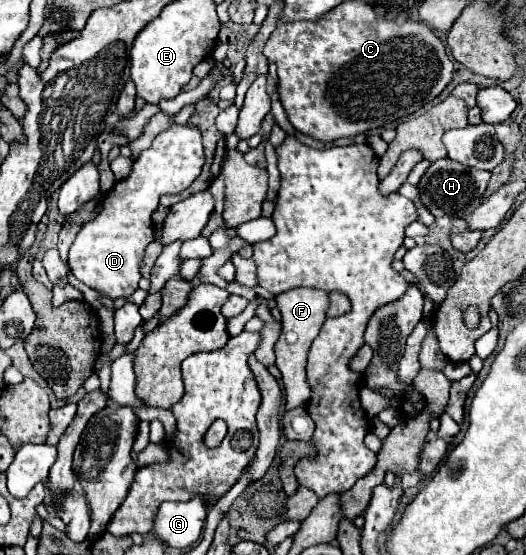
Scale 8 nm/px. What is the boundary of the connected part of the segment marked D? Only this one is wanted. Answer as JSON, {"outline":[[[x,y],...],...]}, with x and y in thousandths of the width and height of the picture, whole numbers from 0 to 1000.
{"outline":[[[329,223],[317,238],[306,238],[291,252],[291,263],[260,285],[249,314],[200,350],[192,386],[165,400],[146,422],[131,450],[131,479],[143,501],[177,523],[192,523],[211,541],[249,533],[268,505],[264,468],[272,465],[279,440],[295,432],[287,386],[298,378],[302,357],[310,350],[340,350],[356,342],[382,314],[388,294],[378,234]]]}

